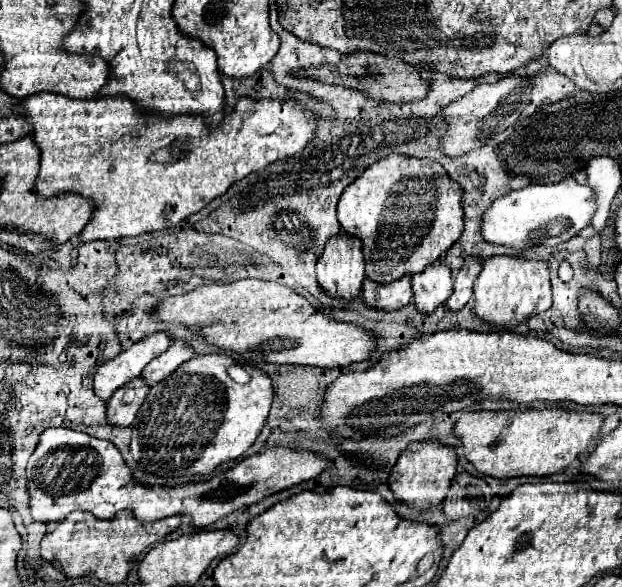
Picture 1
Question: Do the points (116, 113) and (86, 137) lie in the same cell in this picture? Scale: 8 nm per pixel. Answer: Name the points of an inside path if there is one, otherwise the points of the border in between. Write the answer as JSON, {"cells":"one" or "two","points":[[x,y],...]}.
{"cells":"one","points":[[93,122],[89,140]]}

